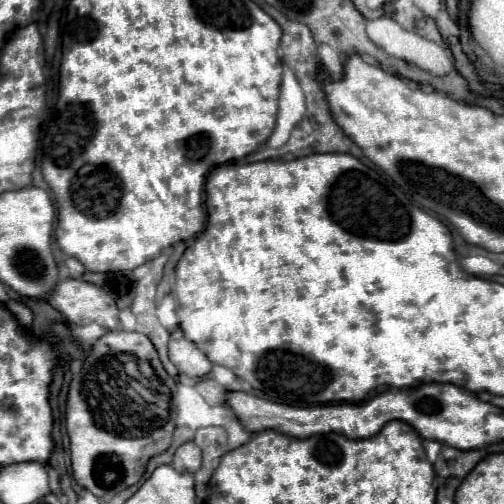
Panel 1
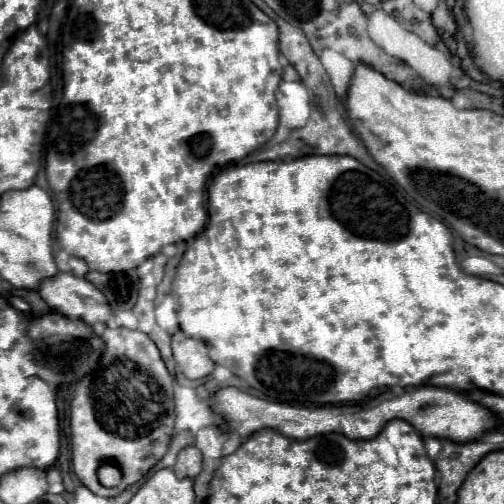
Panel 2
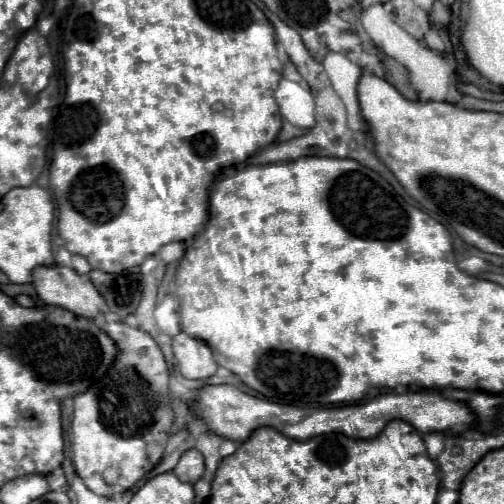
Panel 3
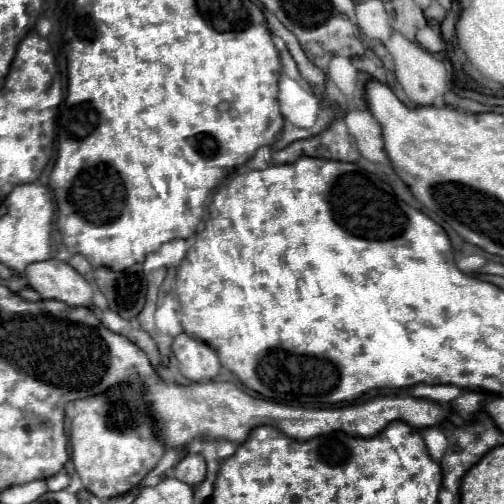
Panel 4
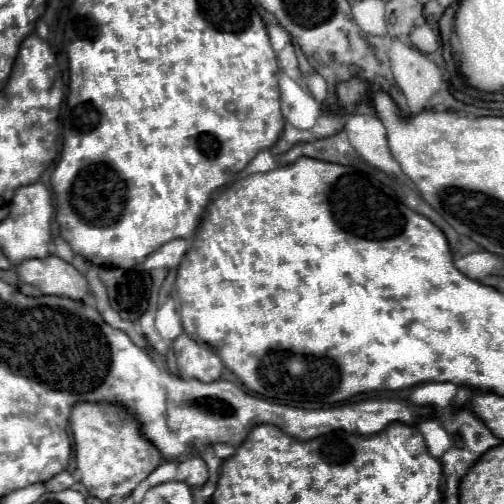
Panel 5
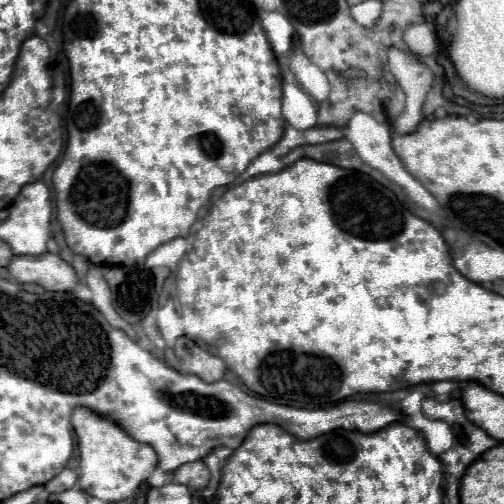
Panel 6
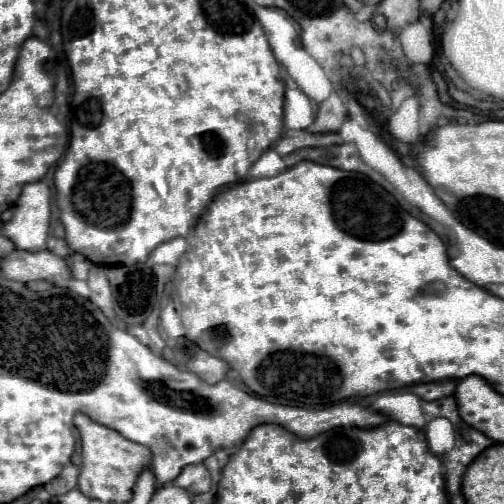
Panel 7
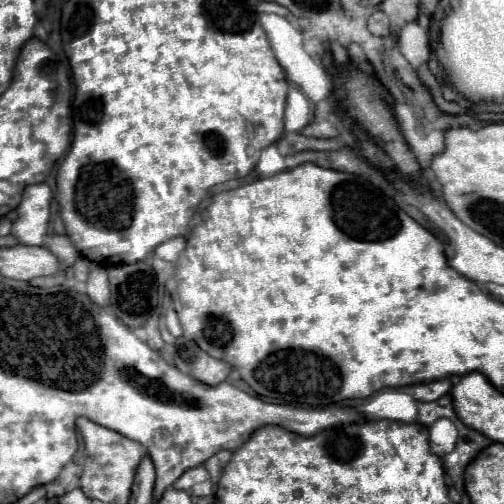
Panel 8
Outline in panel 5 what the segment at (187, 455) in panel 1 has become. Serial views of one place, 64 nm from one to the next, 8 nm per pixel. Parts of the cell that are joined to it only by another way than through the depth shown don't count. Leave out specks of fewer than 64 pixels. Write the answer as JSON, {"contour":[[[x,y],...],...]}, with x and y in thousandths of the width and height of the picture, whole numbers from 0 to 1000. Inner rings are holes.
{"contour":[[[381,905],[381,909],[353,921],[349,952],[369,956],[381,968],[385,964],[405,964],[409,952],[413,952],[413,925],[405,921],[405,913],[397,905]]]}

